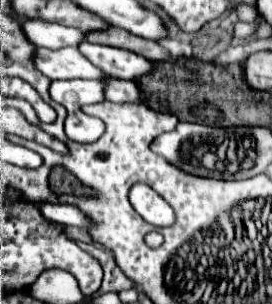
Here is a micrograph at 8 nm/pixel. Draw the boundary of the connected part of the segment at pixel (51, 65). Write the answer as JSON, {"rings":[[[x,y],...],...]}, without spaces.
{"rings":[[[36,48],[34,64],[36,70],[40,70],[50,80],[72,80],[72,78],[92,78],[100,80],[104,78],[104,72],[86,62],[86,58],[78,50],[46,50]]]}

